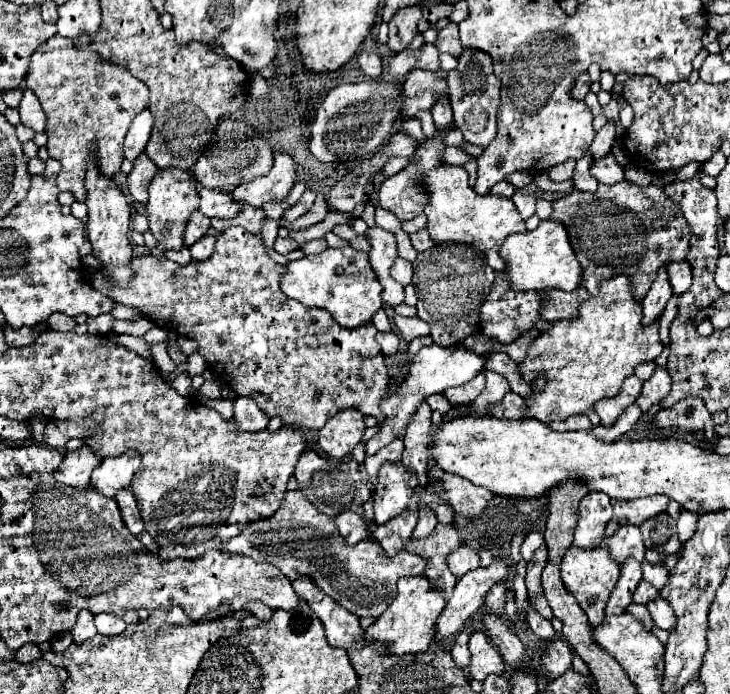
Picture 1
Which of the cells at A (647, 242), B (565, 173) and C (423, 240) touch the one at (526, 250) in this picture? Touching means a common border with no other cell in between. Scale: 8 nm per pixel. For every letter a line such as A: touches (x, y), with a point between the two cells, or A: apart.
A: touches (575, 258)
B: apart
C: apart

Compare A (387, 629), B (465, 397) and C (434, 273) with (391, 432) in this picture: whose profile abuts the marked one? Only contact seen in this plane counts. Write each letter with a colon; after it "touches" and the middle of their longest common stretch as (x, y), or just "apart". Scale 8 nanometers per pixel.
A: apart
B: touches (463, 383)
C: touches (447, 345)

